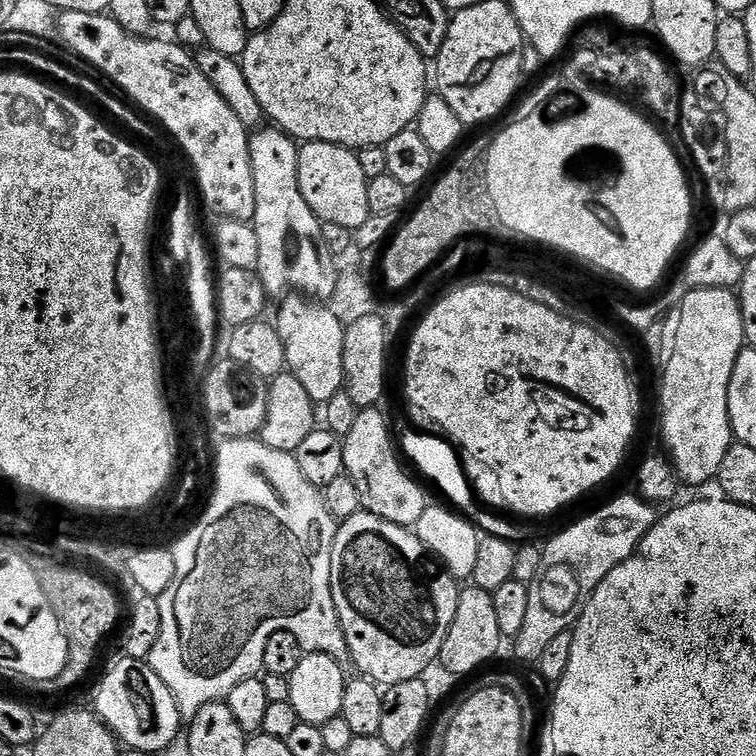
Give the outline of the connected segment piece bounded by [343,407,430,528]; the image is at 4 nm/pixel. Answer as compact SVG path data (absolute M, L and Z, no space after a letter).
M379 407L360 411L350 434L343 437L344 470L358 490L363 511L403 528L412 528L430 506L430 500L424 497L419 482L411 480L407 470L400 465L402 456L398 451L397 441L392 441L388 420L380 411Z

